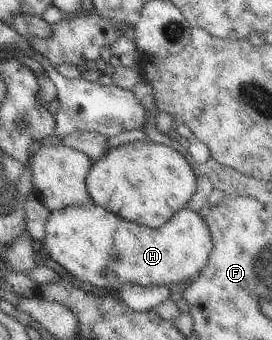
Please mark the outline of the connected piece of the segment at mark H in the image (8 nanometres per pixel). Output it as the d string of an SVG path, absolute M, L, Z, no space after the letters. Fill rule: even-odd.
M96 204L66 207L51 212L45 229L43 247L73 278L98 288L114 288L115 292L124 284L178 288L200 274L214 248L205 215L186 208L162 228L151 229L106 212Z

